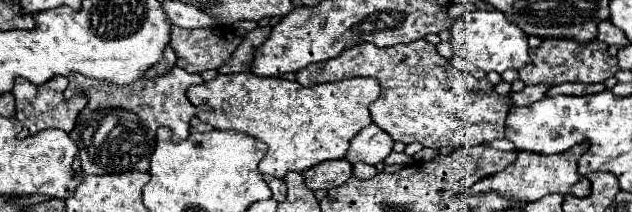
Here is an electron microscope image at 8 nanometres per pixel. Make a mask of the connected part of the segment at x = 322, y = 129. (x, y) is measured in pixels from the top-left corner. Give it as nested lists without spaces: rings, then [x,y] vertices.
[[[253,73],[217,75],[217,79],[193,85],[187,89],[187,97],[193,105],[207,105],[209,111],[199,111],[197,117],[221,131],[241,131],[267,143],[267,155],[259,163],[259,173],[269,173],[283,179],[289,171],[305,171],[327,159],[343,159],[349,141],[371,123],[369,105],[379,97],[377,79],[343,79],[335,83],[321,83],[315,87],[301,87],[297,81],[265,79]]]

